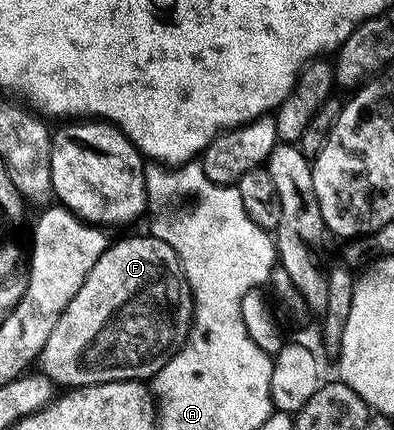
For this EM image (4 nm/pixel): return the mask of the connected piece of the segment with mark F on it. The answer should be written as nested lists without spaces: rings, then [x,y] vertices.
[[[149,234],[126,236],[111,243],[96,258],[92,274],[84,278],[84,286],[76,290],[76,298],[68,302],[60,322],[52,330],[44,350],[36,361],[41,375],[51,385],[63,384],[63,389],[83,388],[89,384],[103,384],[117,380],[149,381],[184,347],[194,322],[194,299],[186,276],[182,273],[180,258],[168,242]]]

